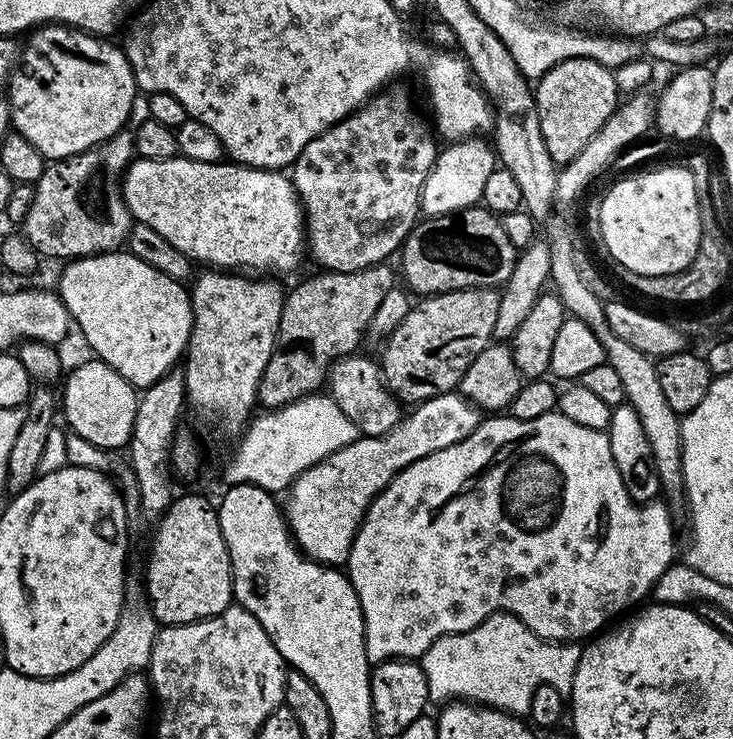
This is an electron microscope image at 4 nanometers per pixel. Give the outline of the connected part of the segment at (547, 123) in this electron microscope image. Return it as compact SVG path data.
M570 58L535 81L536 113L538 122L542 122L542 138L546 138L546 150L550 150L550 158L557 166L577 158L615 111L616 76L613 69L593 60Z

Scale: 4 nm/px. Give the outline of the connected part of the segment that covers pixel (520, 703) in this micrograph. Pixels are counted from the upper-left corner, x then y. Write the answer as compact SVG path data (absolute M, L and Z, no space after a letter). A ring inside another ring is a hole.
M496 612L468 632L438 638L418 663L426 674L428 698L433 705L466 700L524 718L538 686L549 684L554 690L571 693L580 654L575 643L544 640L518 617Z

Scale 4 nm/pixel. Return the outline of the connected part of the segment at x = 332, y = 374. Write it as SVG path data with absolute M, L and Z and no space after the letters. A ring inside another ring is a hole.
M360 355L341 356L339 360L335 360L328 369L326 388L332 399L338 402L338 410L342 410L342 414L346 414L350 422L354 422L361 436L381 436L394 430L394 426L400 421L402 404L384 383L377 361L367 360Z

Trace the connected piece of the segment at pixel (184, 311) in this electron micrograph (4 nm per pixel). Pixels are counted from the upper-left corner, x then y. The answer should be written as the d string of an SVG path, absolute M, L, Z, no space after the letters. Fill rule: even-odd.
M127 250L73 258L63 267L58 295L72 315L73 325L80 327L85 342L92 347L91 355L95 359L118 370L137 390L149 388L181 363L192 333L192 297L181 281L166 278L162 270L154 270L154 266L142 262L142 258L134 258Z

